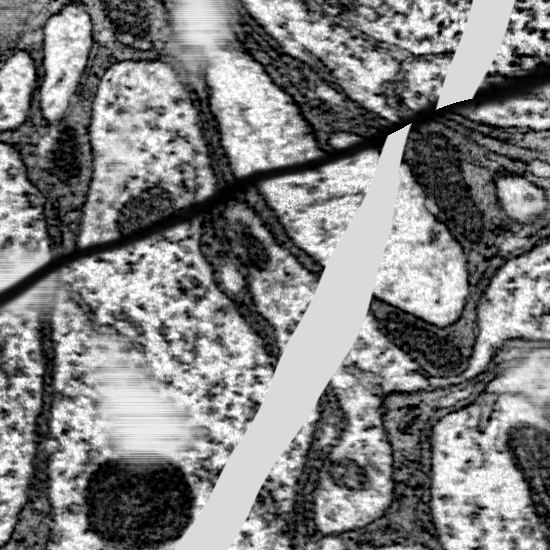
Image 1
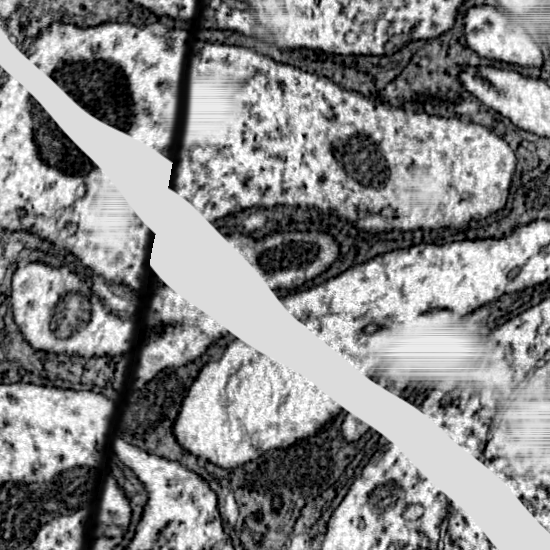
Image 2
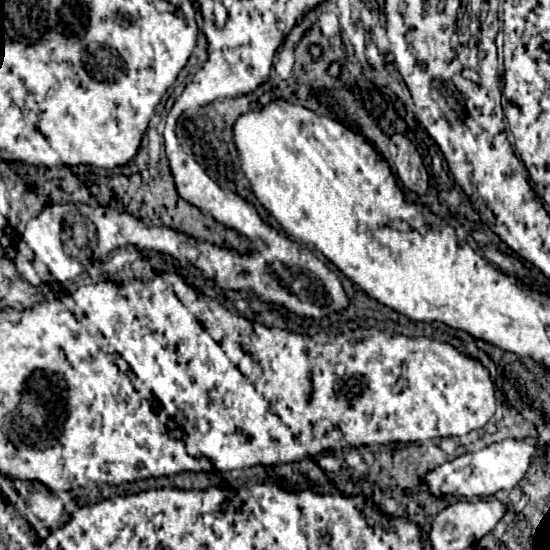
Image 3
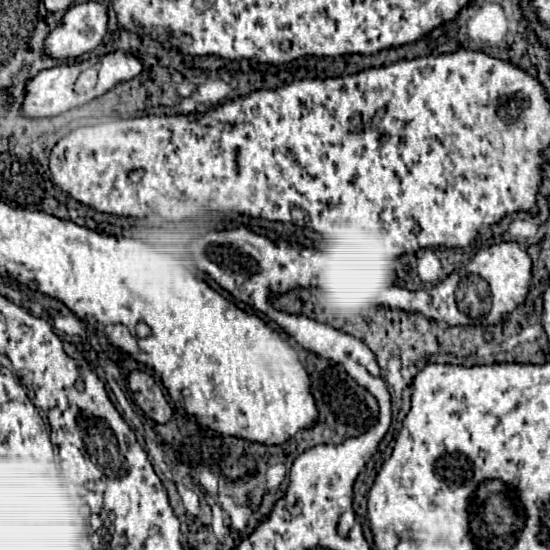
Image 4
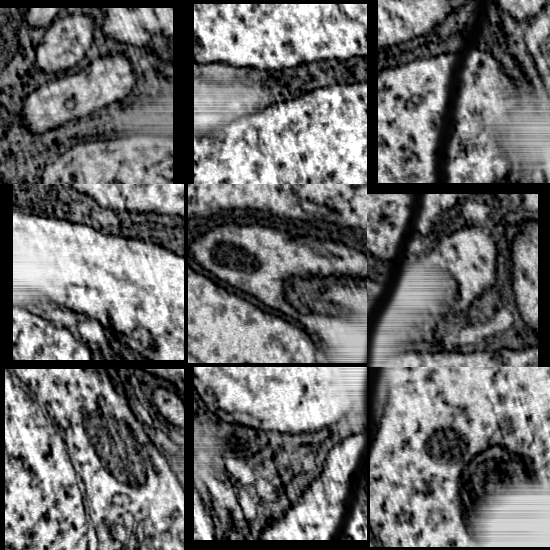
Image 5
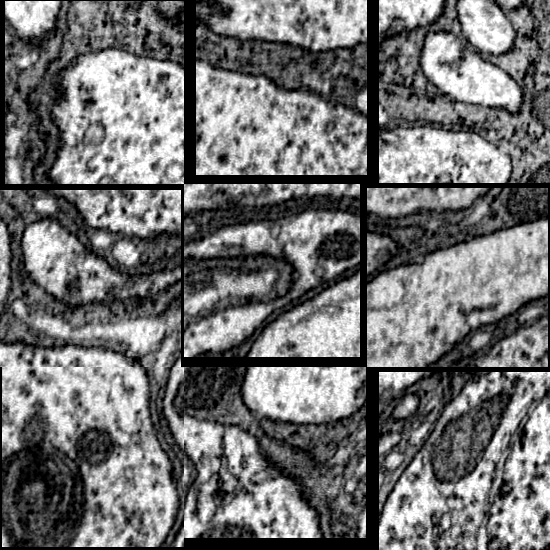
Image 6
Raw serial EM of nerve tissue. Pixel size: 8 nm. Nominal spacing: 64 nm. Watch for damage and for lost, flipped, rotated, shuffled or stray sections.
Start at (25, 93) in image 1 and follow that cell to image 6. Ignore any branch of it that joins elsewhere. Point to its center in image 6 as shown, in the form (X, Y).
(481, 23)

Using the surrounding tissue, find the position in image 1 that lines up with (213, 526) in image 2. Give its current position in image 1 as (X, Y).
(522, 257)

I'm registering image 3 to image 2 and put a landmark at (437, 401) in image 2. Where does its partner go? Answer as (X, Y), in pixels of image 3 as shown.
(453, 157)

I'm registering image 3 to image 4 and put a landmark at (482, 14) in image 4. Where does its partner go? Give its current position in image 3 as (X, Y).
(51, 520)

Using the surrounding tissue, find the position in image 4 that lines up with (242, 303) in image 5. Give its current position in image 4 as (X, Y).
(218, 300)

